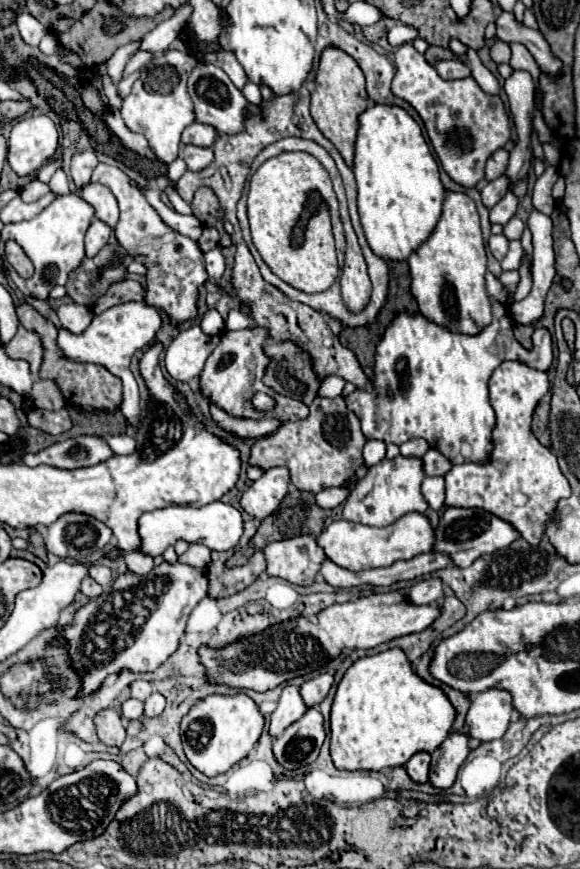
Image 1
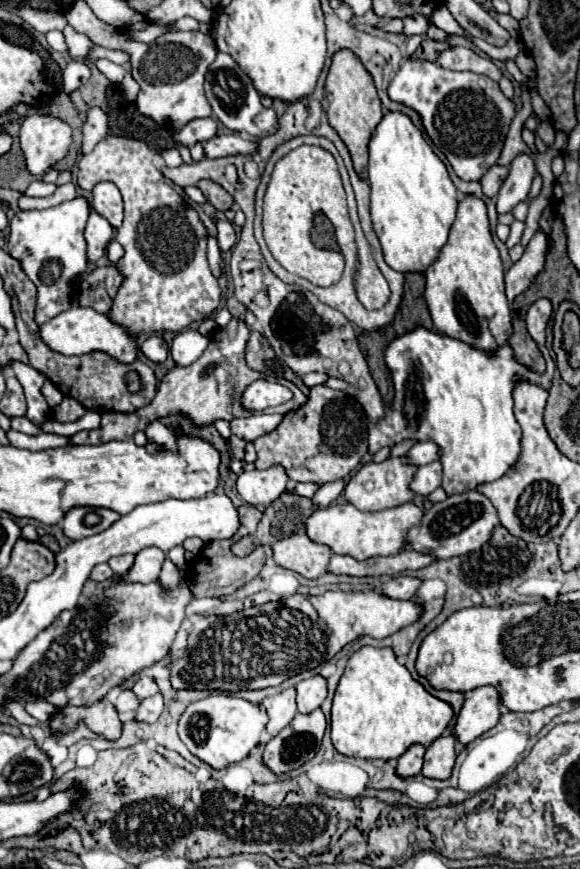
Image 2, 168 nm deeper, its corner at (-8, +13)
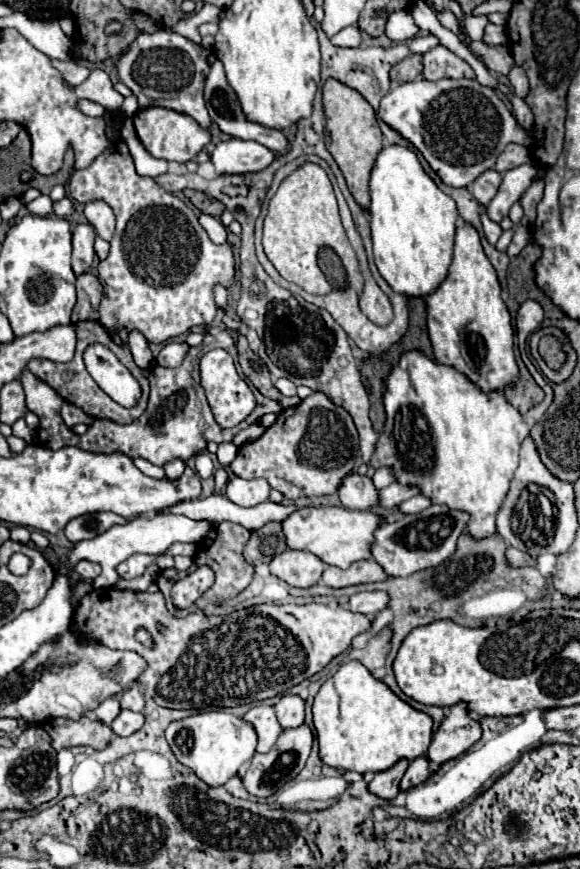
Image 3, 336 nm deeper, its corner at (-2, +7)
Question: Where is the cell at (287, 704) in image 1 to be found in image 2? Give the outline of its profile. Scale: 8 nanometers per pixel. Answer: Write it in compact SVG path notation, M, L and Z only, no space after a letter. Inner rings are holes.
M288 688L276 696L268 696L264 698L262 706L268 712L268 724L266 724L266 732L270 736L276 736L284 726L288 726L292 722L292 718L296 716L296 700L294 700L296 690Z

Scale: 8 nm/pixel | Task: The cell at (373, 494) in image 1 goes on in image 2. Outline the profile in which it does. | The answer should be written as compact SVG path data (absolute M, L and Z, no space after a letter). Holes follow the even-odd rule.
M392 458L392 460L380 462L380 464L374 464L374 462L364 464L348 480L348 484L344 488L344 498L346 498L346 502L354 504L358 510L364 510L364 512L376 512L376 510L406 504L414 498L414 492L408 488L414 472L416 472L416 468L408 466L404 462L404 458Z

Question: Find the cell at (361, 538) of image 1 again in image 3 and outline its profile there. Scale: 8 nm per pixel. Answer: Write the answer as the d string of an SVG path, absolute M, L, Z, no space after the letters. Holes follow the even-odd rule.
M306 506L298 512L290 514L282 526L286 534L288 548L306 550L318 556L322 562L338 568L346 568L358 560L370 560L370 534L374 534L374 526L380 526L384 516L374 512L356 512L348 508L334 506Z

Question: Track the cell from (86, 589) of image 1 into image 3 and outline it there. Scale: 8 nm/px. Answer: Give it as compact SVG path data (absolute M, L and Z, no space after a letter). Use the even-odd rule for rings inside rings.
M82 560L82 562L76 564L76 572L78 572L84 580L94 582L94 580L100 576L100 566L94 564L94 562L86 562L86 560Z

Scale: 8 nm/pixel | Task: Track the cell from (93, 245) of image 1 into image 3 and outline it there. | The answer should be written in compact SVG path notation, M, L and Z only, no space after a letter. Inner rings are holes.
M78 224L72 232L72 270L74 274L84 274L90 270L96 252L94 252L94 240L96 240L96 230L92 224Z

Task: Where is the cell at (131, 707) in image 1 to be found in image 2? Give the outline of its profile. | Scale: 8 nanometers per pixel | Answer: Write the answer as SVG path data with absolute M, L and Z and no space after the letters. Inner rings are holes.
M124 690L120 696L118 696L118 700L116 700L116 710L120 712L120 714L124 714L124 712L134 712L136 708L138 708L138 704L140 704L140 700L136 700L136 694L132 692L132 690Z

